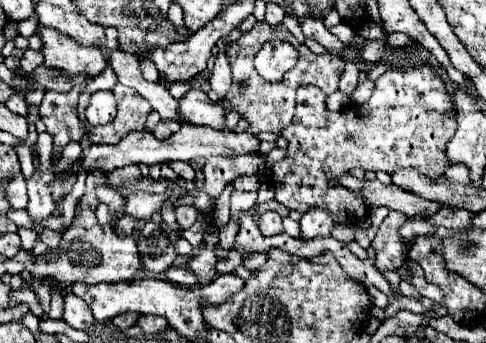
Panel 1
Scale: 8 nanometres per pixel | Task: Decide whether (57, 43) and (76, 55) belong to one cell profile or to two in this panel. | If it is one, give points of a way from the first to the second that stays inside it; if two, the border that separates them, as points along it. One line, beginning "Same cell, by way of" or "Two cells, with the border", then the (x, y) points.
Same cell, by way of (64, 50)

